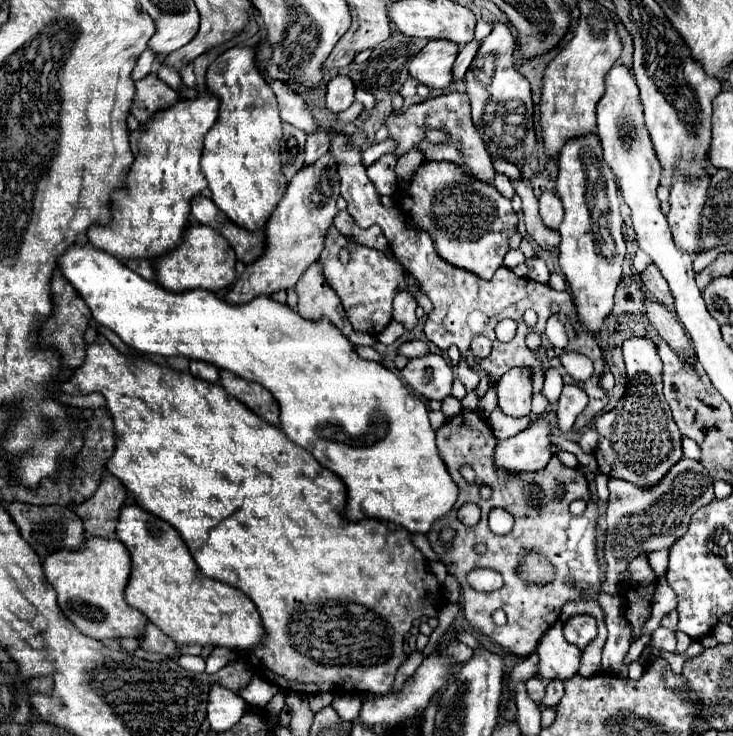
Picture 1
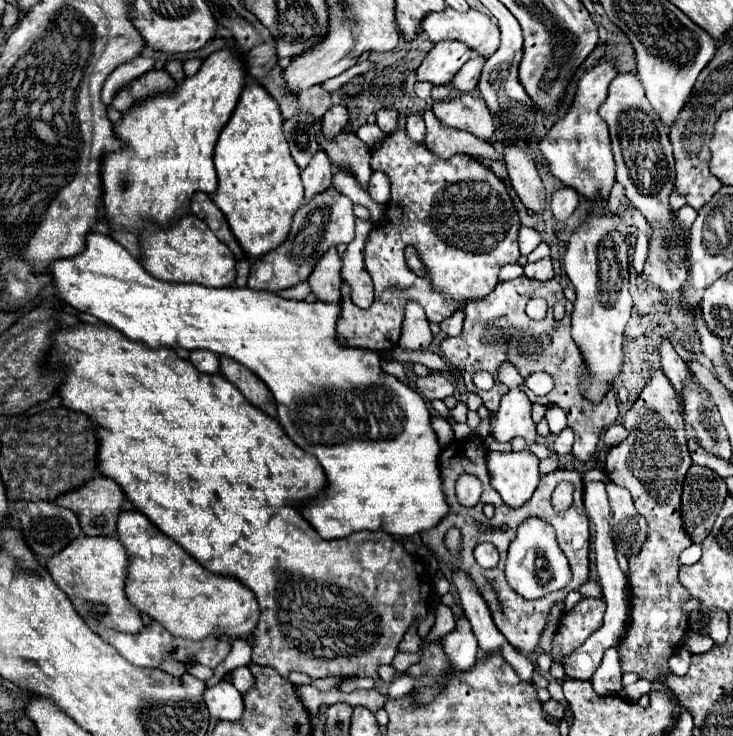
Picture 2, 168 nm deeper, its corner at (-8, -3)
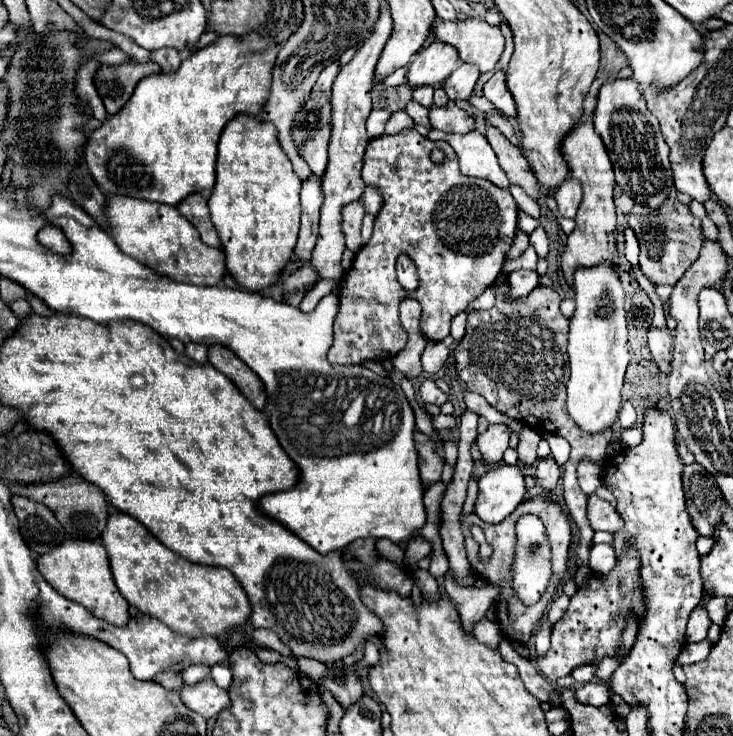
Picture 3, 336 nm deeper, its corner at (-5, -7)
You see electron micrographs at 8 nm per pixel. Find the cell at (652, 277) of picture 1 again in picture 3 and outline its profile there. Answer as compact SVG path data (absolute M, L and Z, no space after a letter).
M674 196L664 200L664 204L660 204L656 210L636 204L630 212L628 226L634 230L640 242L640 270L652 284L674 286L676 280L680 280L680 276L690 268L690 264L696 262L702 248L700 220Z

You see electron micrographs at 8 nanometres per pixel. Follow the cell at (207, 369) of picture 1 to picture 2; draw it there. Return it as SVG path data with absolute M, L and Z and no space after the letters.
M191 352L189 360L199 372L205 372L205 374L219 372L219 358L213 352Z

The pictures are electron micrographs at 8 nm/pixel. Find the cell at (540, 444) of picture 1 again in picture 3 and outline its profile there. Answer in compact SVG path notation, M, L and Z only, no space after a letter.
M496 464L488 468L484 476L480 476L478 484L480 492L474 510L484 522L502 522L526 496L526 484L520 466Z

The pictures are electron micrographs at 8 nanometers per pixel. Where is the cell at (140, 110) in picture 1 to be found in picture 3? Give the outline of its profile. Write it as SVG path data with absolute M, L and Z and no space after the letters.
M128 62L120 66L102 66L96 74L96 88L104 100L106 112L116 114L130 100L140 80L158 72L162 72L162 68L154 62L146 62L146 64Z

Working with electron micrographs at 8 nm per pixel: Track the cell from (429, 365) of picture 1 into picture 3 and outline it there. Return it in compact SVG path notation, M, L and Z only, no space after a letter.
M424 380L422 382L422 386L420 386L420 398L424 402L432 402L432 404L438 404L438 406L442 406L448 400L448 396L432 380Z

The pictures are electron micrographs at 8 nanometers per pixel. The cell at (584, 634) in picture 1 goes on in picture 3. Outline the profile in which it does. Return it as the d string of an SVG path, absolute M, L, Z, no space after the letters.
M626 552L608 576L592 576L588 586L570 598L566 614L556 626L552 626L550 650L546 656L536 660L546 678L556 682L558 678L568 676L576 664L586 664L588 660L600 662L604 656L614 656L616 648L620 646L620 632L628 612L634 612L640 618L640 588L636 588L638 568L640 560L636 560L636 552Z

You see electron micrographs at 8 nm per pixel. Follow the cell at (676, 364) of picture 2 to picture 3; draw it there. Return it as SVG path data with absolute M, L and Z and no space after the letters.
M650 330L648 332L648 346L650 346L652 358L658 364L660 372L670 372L672 332L670 330Z

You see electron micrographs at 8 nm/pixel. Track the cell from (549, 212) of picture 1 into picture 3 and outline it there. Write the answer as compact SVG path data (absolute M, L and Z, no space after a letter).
M566 180L564 184L558 186L554 198L556 198L556 204L558 204L558 212L560 212L564 218L574 218L574 216L576 216L576 210L578 210L578 204L580 204L580 200L582 200L580 182L576 182L576 180Z

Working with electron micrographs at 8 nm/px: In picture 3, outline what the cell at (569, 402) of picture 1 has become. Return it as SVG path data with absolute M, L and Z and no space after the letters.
M548 456L548 458L544 458L544 460L538 462L538 468L536 468L536 480L542 484L544 490L550 492L550 490L556 486L560 474L562 474L562 466L560 466L554 458Z

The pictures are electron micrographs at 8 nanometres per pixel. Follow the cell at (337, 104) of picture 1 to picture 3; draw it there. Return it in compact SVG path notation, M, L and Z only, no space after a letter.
M330 124L326 128L320 128L320 132L316 132L312 140L304 142L304 148L300 150L300 156L318 176L324 174L324 168L328 164L328 142L330 142Z

